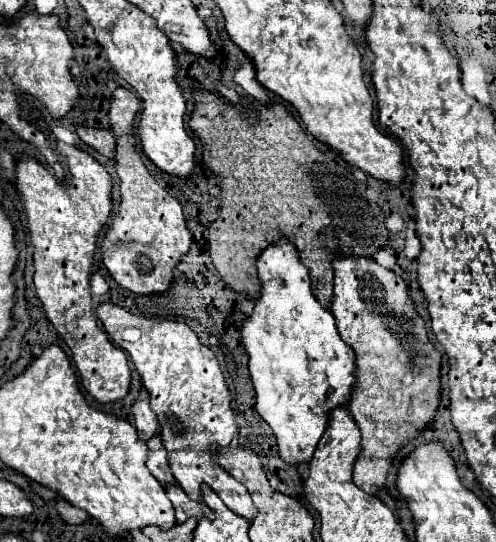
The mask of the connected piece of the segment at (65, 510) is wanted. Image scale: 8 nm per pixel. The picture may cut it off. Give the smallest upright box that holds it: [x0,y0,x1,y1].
[57,498,89,524]

